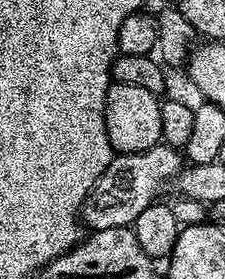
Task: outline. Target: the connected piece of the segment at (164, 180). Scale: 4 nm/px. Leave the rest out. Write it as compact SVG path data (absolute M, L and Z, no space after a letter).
M163 142L140 153L113 155L102 176L89 191L81 210L81 221L89 231L131 226L143 209L151 206L160 196L160 190L175 179L183 169L184 160L179 151Z

